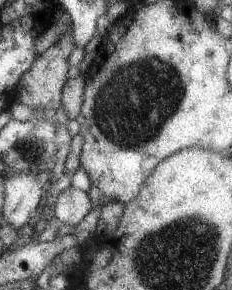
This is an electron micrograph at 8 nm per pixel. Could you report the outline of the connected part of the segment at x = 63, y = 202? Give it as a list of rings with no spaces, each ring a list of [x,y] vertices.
[[[72,186],[66,187],[57,195],[53,206],[54,217],[61,224],[68,224],[68,226],[74,227],[91,209],[87,191]]]

